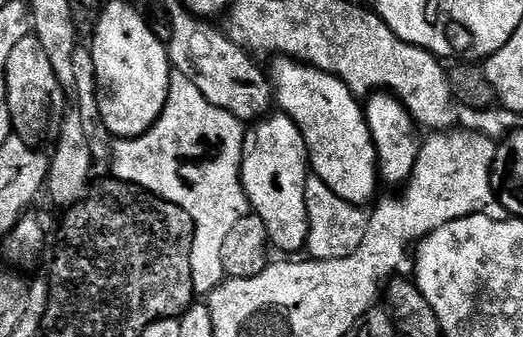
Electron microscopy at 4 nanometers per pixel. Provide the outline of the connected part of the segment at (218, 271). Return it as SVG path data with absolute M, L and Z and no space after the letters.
M173 71L169 75L169 90L167 91L167 103L163 111L149 130L138 137L123 137L114 140L112 176L118 181L126 181L137 185L141 189L153 193L156 197L162 197L165 201L175 202L185 216L191 222L191 240L189 243L189 258L191 259L191 279L193 280L193 292L197 295L208 295L226 280L223 271L221 252L223 251L223 239L227 239L231 227L239 223L239 219L250 216L249 200L245 194L245 188L241 182L241 160L245 158L245 134L246 126L235 115L215 107L215 103L207 103L187 79L187 75Z

